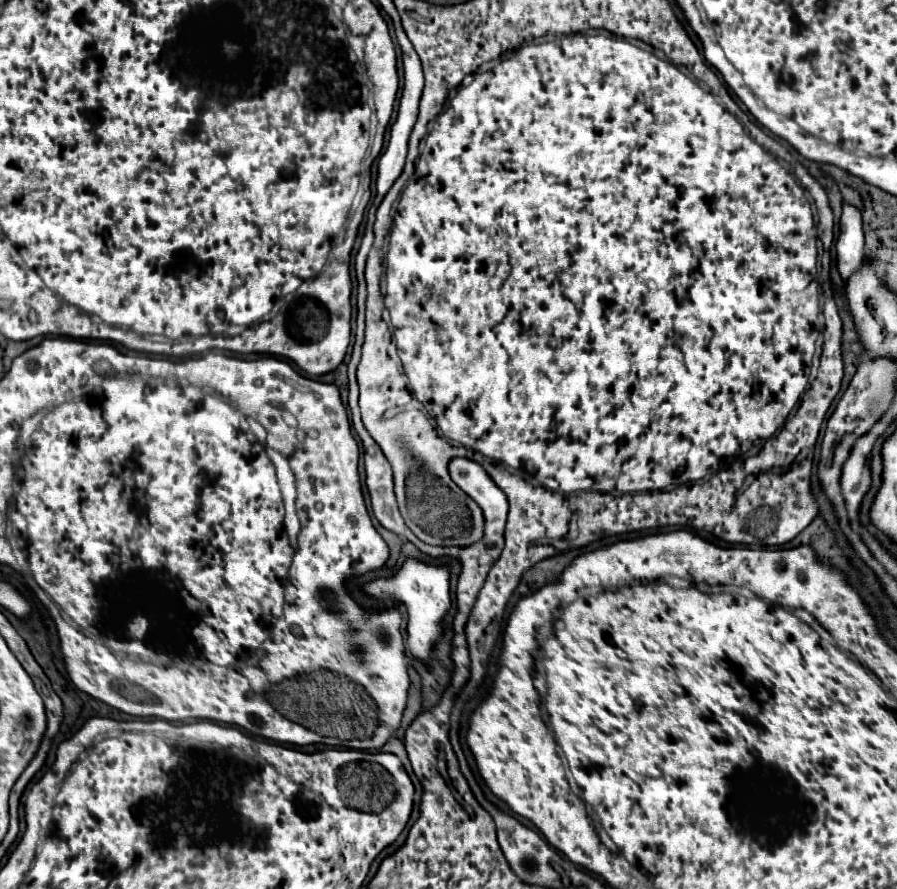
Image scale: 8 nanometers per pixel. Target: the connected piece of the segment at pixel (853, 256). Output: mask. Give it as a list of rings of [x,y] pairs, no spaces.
[[[843,204],[841,234],[835,248],[837,248],[837,270],[845,282],[863,266],[863,256],[865,256],[863,244],[865,240],[863,240],[859,210],[851,208],[849,204]]]

